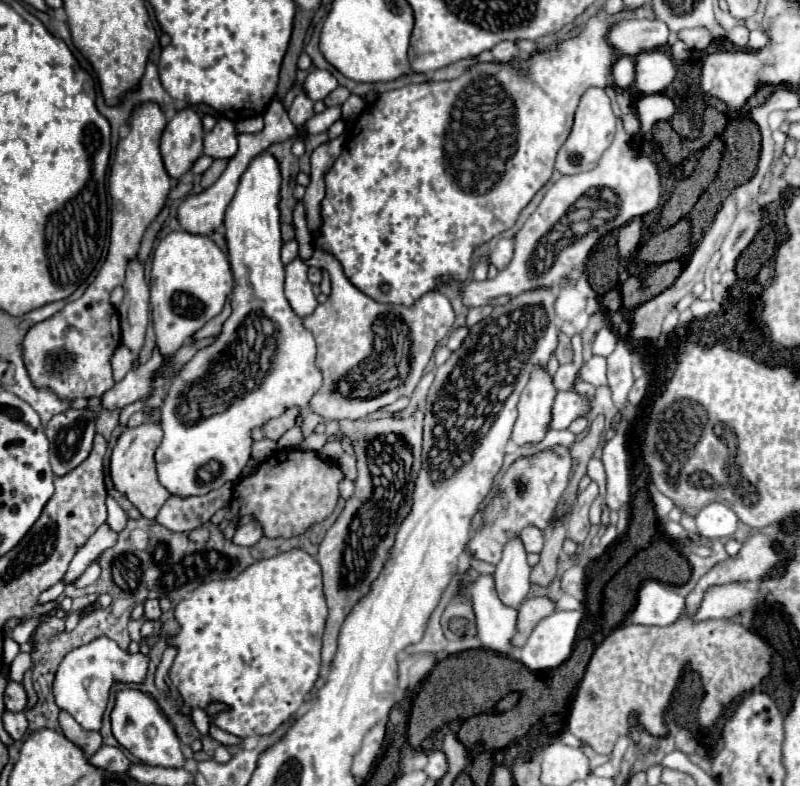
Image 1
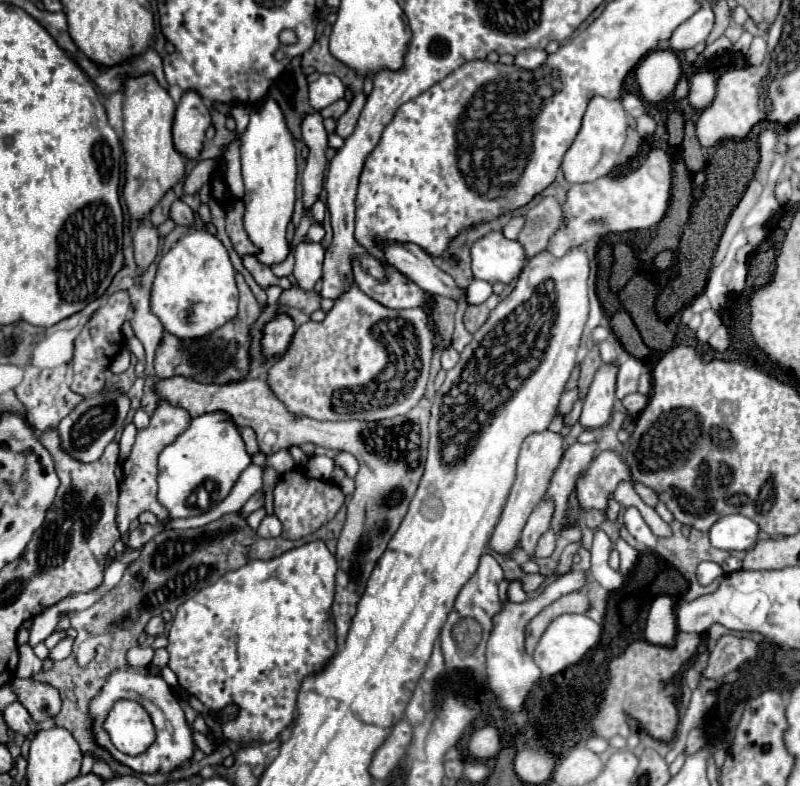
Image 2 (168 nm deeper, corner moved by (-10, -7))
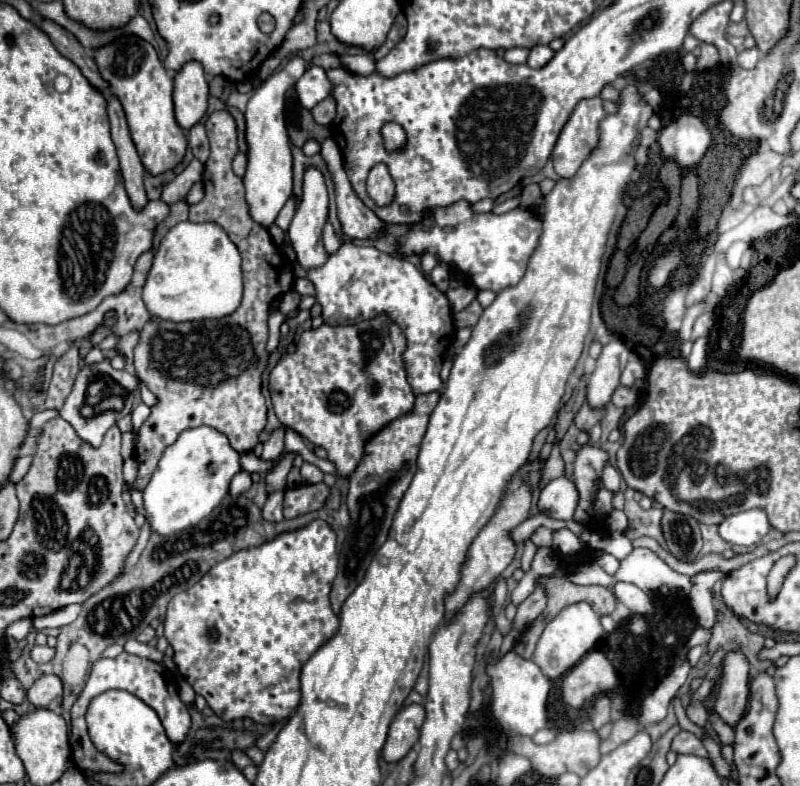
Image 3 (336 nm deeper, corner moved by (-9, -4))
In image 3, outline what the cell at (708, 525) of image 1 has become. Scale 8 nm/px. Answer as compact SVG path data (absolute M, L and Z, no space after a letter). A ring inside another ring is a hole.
M751 508L747 512L733 514L727 520L723 520L719 526L721 538L739 546L759 544L769 530L771 524L763 508Z

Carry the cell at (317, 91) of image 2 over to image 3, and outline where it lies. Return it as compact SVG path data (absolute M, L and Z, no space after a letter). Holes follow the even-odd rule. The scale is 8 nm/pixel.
M311 66L295 84L295 92L299 98L299 104L307 110L311 110L319 100L325 100L331 92L331 82L327 80L327 74L319 66Z

